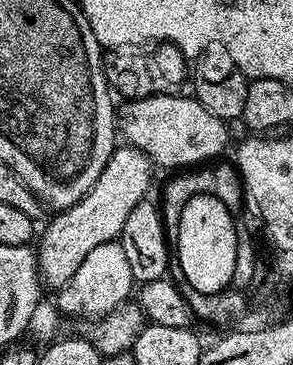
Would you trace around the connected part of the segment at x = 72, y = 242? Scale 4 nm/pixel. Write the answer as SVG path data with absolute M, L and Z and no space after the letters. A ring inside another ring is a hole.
M128 144L118 145L116 149L114 149L113 155L107 160L107 168L103 168L103 172L99 176L99 180L91 188L91 192L87 192L87 196L83 196L83 200L79 200L76 204L74 204L74 206L69 207L68 210L62 210L52 215L54 217L53 223L51 223L50 226L42 232L42 234L40 231L39 241L35 246L39 277L46 287L53 286L52 288L60 288L65 286L67 284L67 280L71 280L71 276L75 276L75 268L79 268L79 264L83 264L83 256L87 256L87 252L91 252L91 248L99 248L99 244L120 239L123 224L127 224L127 216L131 216L131 208L135 208L135 204L146 201L148 194L145 193L148 192L149 185L153 182L153 170L155 171L154 163L149 161L149 158L143 153L143 151L137 150Z

